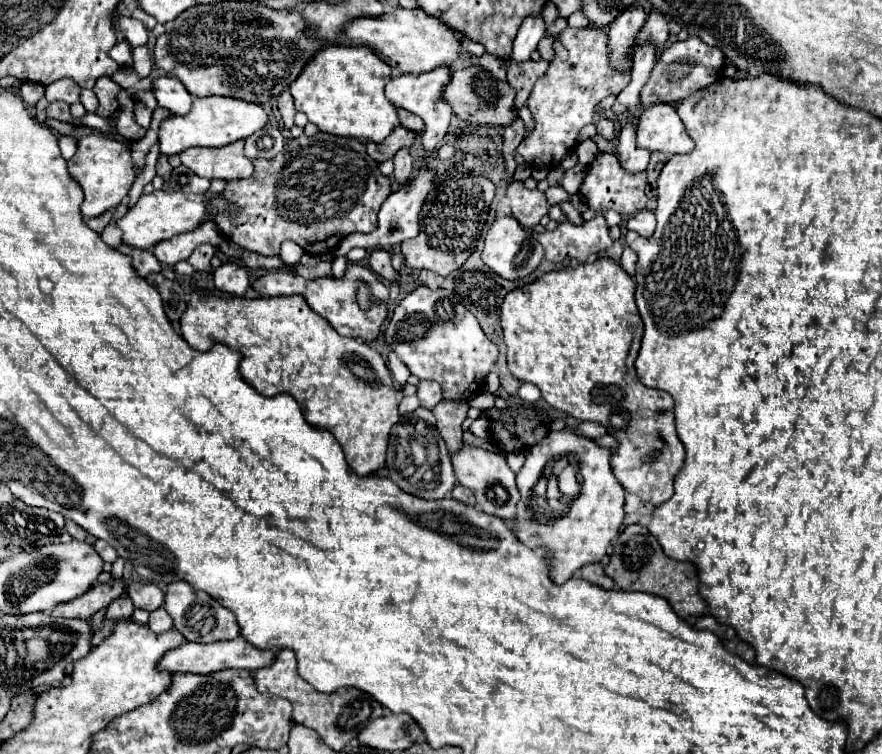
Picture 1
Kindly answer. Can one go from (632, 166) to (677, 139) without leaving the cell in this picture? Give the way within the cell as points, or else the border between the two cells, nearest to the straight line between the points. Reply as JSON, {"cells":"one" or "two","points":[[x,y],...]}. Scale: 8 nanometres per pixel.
{"cells":"two","points":[[635,123],[637,126],[637,144],[641,148],[648,149],[648,151],[651,152]]}

